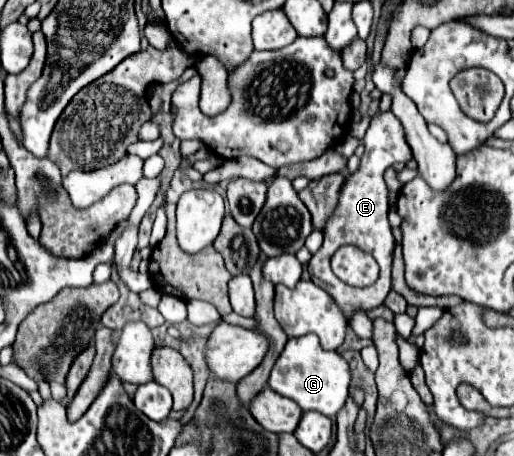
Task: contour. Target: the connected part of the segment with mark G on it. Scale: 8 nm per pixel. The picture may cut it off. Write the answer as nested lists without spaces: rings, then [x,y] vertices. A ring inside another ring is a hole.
[[[313,333],[295,339],[291,337],[275,361],[269,377],[269,387],[273,391],[293,399],[303,411],[319,411],[327,417],[337,415],[337,411],[345,405],[349,397],[349,383],[351,373],[347,361],[335,351],[325,351]]]

